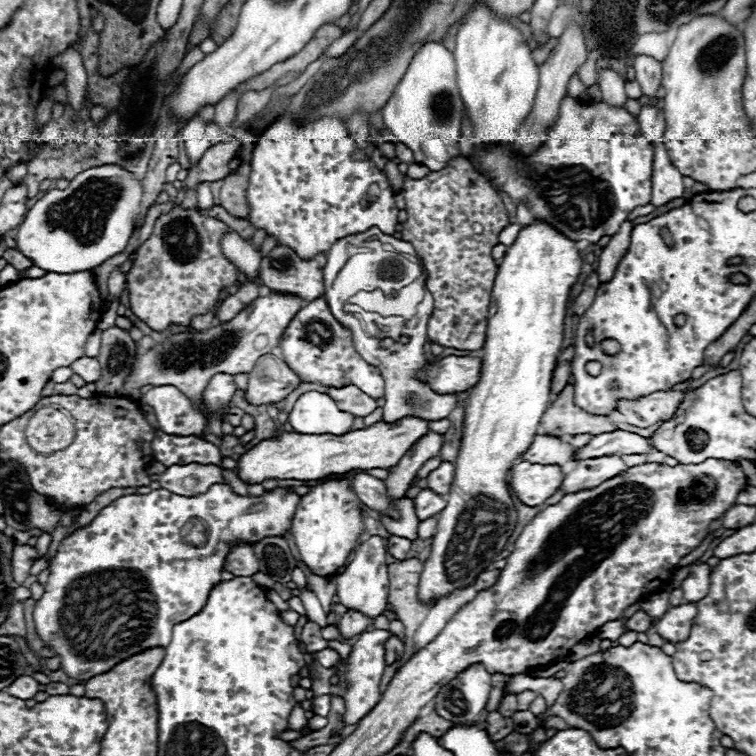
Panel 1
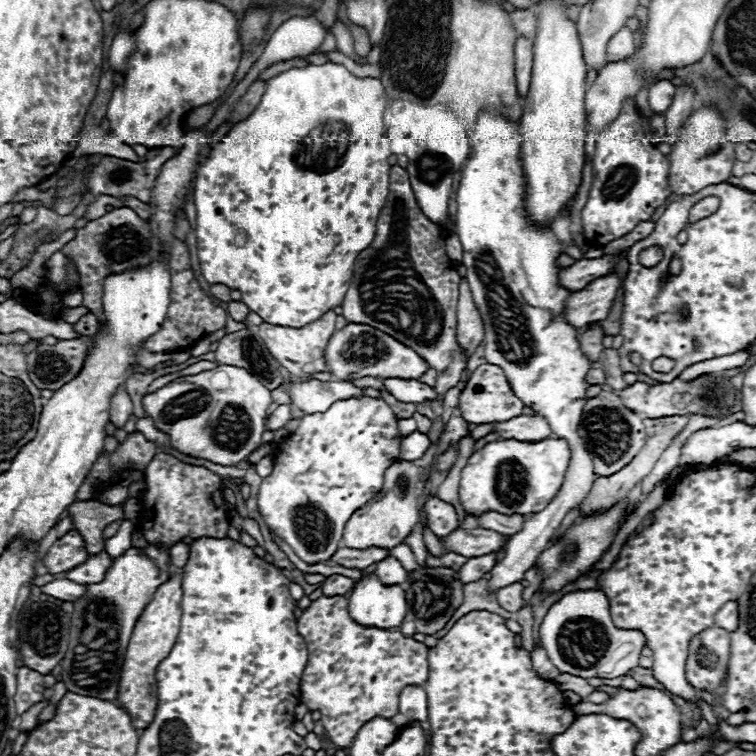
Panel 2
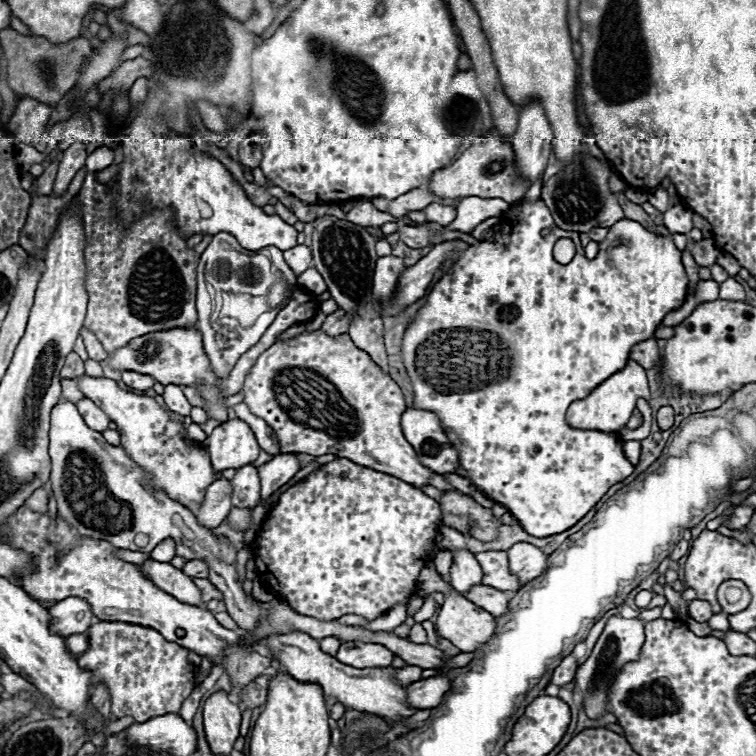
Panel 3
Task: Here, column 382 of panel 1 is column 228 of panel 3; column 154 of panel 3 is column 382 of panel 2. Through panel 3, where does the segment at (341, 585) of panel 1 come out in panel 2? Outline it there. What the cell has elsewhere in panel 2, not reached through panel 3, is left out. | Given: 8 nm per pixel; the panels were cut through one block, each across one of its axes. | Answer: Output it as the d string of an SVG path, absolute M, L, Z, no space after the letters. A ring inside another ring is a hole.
M396 460L384 474L384 488L380 490L380 494L366 506L362 506L358 512L354 512L354 516L350 516L350 520L346 522L342 536L344 546L352 550L366 550L372 546L398 546L418 524L418 504L422 502L418 498L418 482L420 472L414 462Z

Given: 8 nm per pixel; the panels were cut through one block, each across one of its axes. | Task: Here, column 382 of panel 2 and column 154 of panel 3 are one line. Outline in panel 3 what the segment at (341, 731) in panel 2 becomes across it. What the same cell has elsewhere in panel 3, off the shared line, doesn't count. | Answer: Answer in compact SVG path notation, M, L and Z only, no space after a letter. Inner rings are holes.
M98 622L90 630L90 648L78 656L78 664L92 672L92 684L106 682L112 696L112 716L132 716L146 722L156 716L176 714L190 696L194 684L194 664L188 662L188 650L172 644L154 628L120 622Z

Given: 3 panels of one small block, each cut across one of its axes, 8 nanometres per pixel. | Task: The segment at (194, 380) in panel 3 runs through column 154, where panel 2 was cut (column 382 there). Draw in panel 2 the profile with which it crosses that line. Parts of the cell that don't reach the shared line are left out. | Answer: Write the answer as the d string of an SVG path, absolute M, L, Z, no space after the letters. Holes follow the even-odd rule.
M346 324L342 330L336 330L326 344L324 358L328 372L340 382L364 376L374 376L382 380L386 378L418 380L428 370L428 364L412 348L406 348L402 342L394 340L384 332L378 332L376 328L370 328L368 324Z

